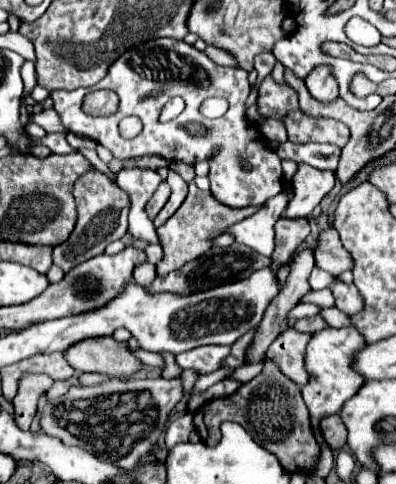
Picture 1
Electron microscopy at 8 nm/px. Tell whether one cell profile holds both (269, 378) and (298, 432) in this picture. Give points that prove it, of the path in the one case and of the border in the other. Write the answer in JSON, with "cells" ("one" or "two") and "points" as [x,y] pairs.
{"cells":"one","points":[[283,407]]}

